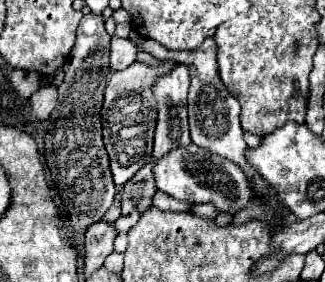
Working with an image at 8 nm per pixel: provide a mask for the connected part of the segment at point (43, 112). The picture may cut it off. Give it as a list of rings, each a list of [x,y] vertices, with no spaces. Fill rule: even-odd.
[[[45,86],[41,90],[37,90],[31,98],[29,98],[29,104],[35,112],[37,118],[41,120],[47,120],[57,104],[57,88],[55,86]]]

